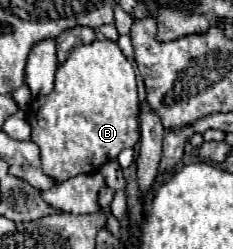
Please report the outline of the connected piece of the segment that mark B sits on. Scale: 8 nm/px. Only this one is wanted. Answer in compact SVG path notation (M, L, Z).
M95 40L87 46L77 46L65 64L57 68L53 92L29 104L27 120L31 124L31 142L39 146L41 168L49 178L61 184L73 176L97 172L105 162L117 160L123 148L133 148L139 142L139 100L131 62L111 40Z

